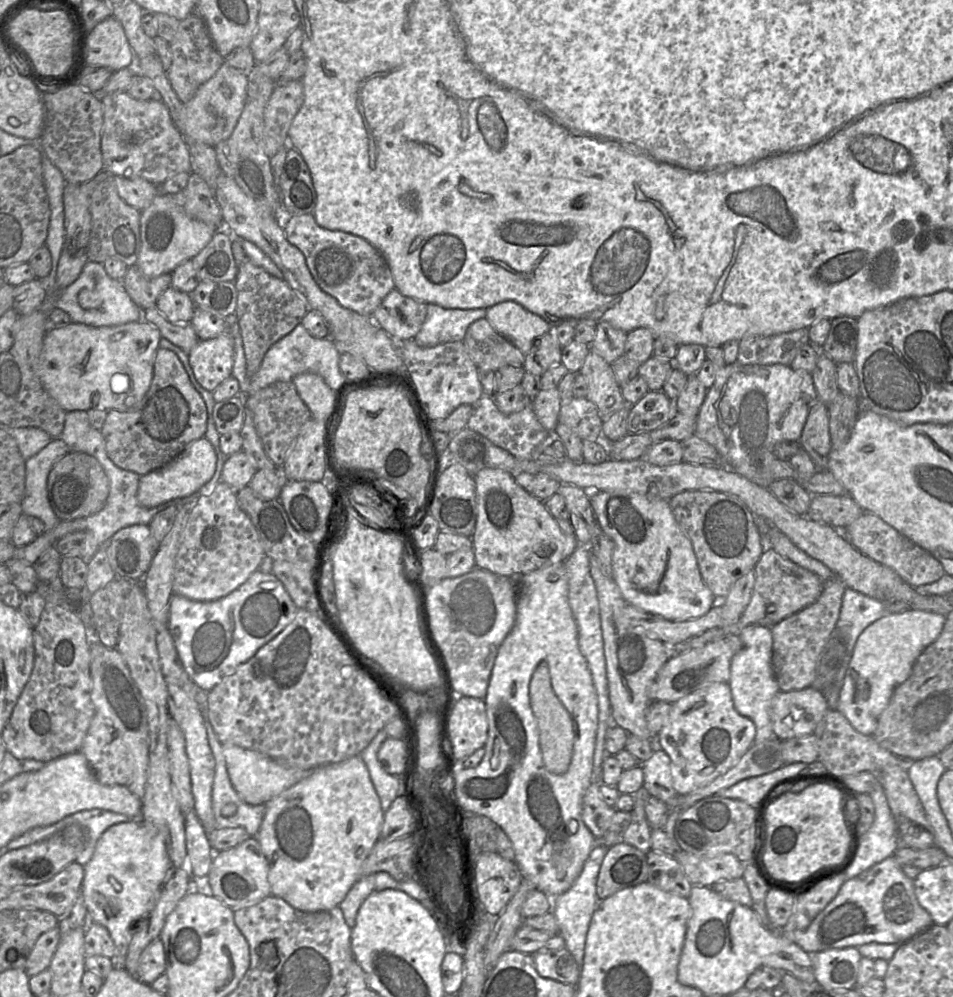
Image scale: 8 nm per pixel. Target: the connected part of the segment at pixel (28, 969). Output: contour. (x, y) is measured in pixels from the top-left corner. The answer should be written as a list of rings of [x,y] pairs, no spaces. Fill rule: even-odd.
[[[58,926],[41,934],[29,954],[24,972],[32,977],[49,969],[61,938]]]

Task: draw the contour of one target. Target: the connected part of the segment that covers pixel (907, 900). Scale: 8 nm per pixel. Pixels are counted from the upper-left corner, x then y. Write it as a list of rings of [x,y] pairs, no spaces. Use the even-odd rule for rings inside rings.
[[[894,856],[887,857],[860,875],[846,880],[835,898],[814,918],[805,930],[786,932],[782,935],[800,946],[805,952],[858,947],[868,943],[905,943],[933,924],[930,914],[918,903],[914,893],[914,880],[907,877]]]

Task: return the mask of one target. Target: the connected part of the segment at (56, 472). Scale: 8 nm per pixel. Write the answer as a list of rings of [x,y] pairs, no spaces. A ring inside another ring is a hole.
[[[70,451],[58,460],[48,475],[50,505],[60,521],[71,521],[99,513],[109,495],[109,481],[98,460],[84,452]]]

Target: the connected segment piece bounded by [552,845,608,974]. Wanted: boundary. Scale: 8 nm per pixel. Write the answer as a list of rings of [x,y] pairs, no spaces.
[[[595,846],[588,859],[585,861],[581,873],[571,887],[564,893],[552,898],[552,912],[558,923],[559,934],[565,941],[565,947],[579,965],[580,974],[584,959],[584,948],[589,924],[594,911],[598,907],[599,901],[601,901],[596,894],[596,882],[601,863],[607,851],[608,848],[605,846]]]

